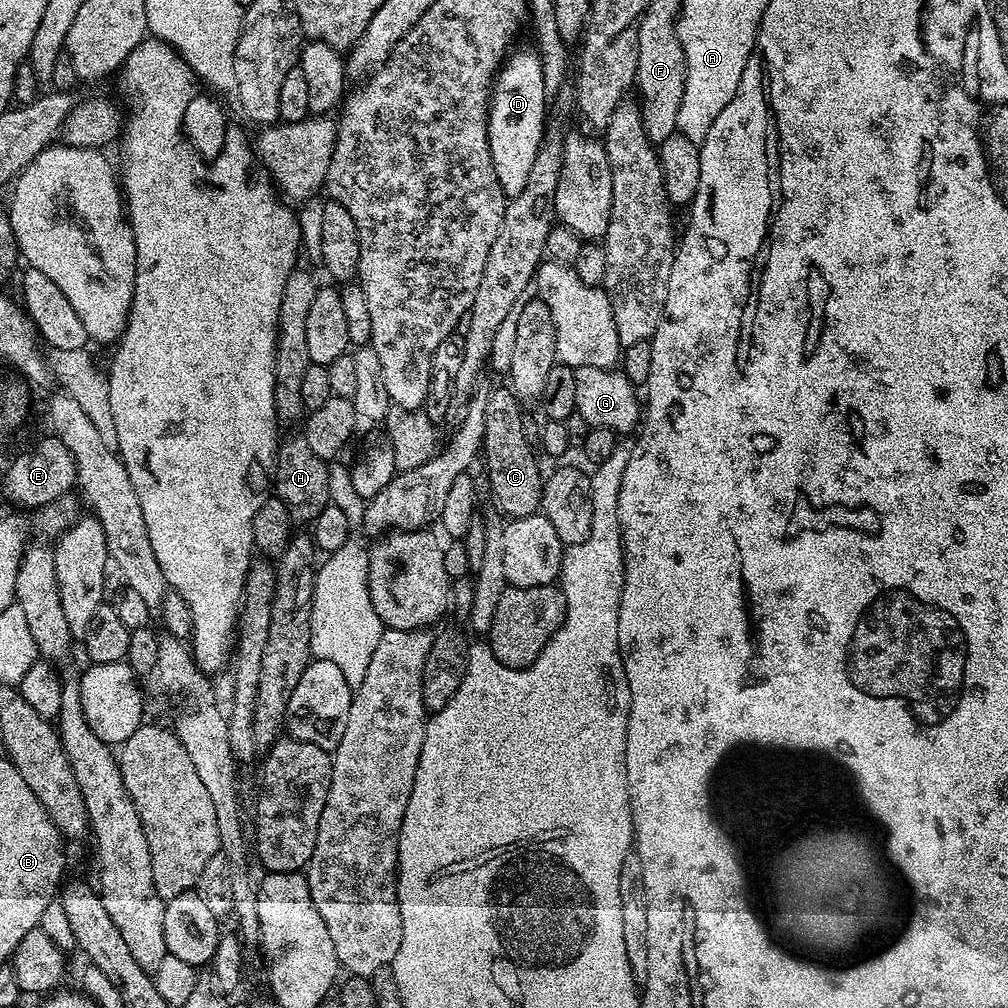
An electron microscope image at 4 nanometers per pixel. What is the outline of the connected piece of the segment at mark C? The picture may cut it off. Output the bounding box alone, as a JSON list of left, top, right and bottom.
[482,386,545,520]

